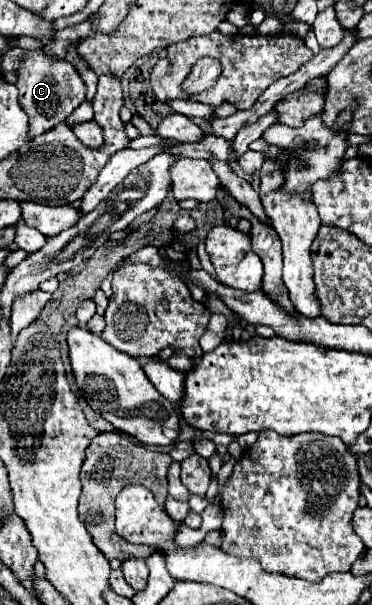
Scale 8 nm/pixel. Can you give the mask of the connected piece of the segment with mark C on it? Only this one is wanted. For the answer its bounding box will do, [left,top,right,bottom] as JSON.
[16,50,86,138]

